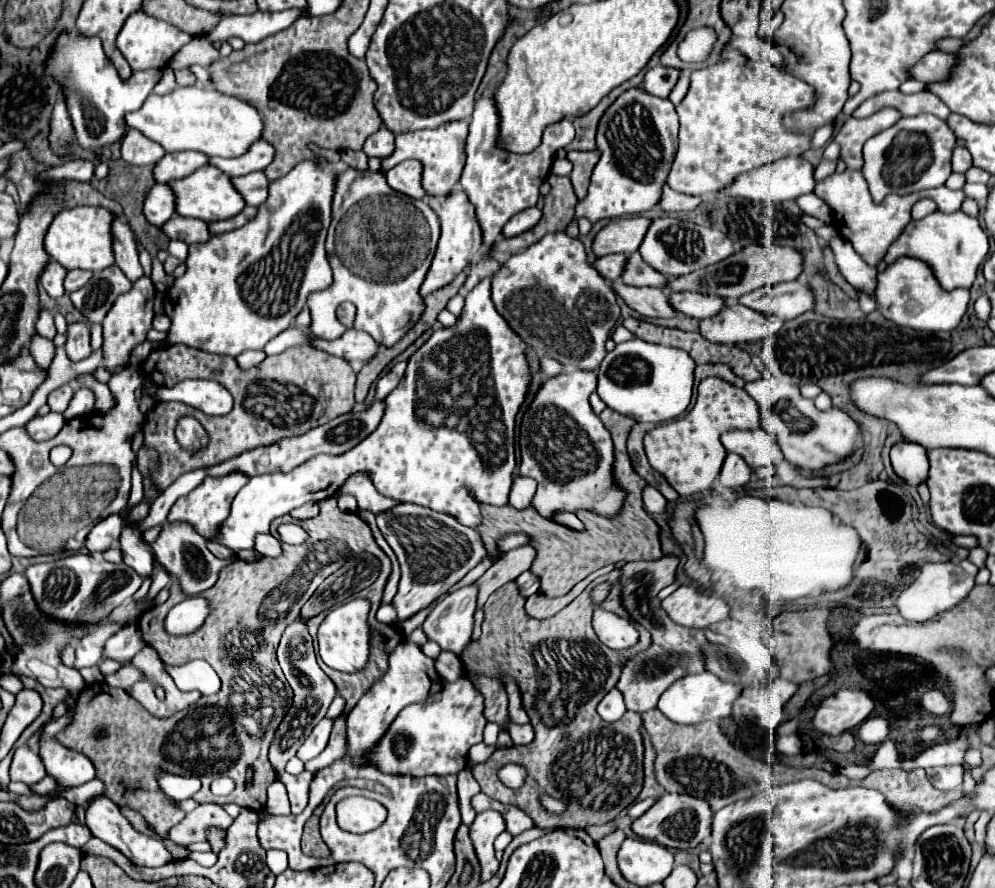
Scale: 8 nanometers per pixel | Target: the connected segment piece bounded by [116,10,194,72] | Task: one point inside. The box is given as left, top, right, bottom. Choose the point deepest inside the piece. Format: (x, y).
(146, 42)

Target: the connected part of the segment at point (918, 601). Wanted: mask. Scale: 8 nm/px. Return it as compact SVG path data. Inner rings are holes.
M970 560L926 562L920 570L920 576L900 594L896 606L906 620L912 620L912 622L932 620L934 616L938 616L938 614L954 608L956 604L960 604L970 594L970 590L974 588L976 574L978 574L978 568Z

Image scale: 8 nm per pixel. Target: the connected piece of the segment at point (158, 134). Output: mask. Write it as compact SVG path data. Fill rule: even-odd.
M176 88L166 96L150 94L138 112L126 116L130 128L140 130L150 140L158 142L166 152L198 150L208 156L236 158L248 152L250 144L262 138L262 116L254 106L236 96L220 94L210 88Z

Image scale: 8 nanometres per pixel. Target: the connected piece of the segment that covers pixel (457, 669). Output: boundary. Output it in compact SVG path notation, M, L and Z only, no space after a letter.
M450 651L440 652L435 659L435 668L444 682L454 682L464 677L460 658Z

